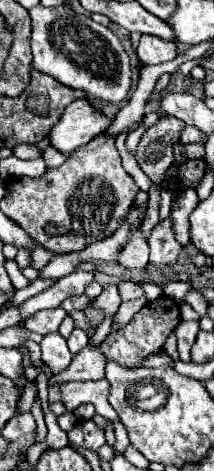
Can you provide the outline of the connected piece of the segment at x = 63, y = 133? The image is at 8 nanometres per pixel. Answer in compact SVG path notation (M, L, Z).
M74 100L68 104L60 120L50 128L48 140L62 154L70 154L76 148L88 144L94 136L108 128L110 120L94 110L86 100Z

